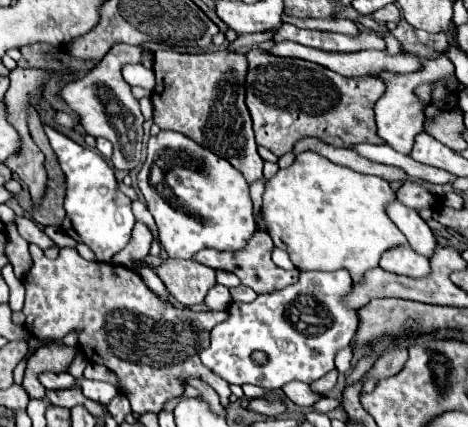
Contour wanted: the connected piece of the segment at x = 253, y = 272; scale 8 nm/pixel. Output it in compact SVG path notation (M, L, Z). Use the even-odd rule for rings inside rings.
M256 230L254 236L250 238L250 242L242 248L242 250L236 250L236 252L218 252L218 250L200 250L198 254L194 254L194 260L204 264L204 266L210 266L214 270L226 270L226 272L234 272L238 278L240 278L240 284L252 288L256 294L266 294L266 292L274 292L278 288L286 288L290 284L294 284L300 276L298 270L282 270L278 268L272 258L270 258L270 252L274 247L273 240L268 232L262 232L262 230Z

